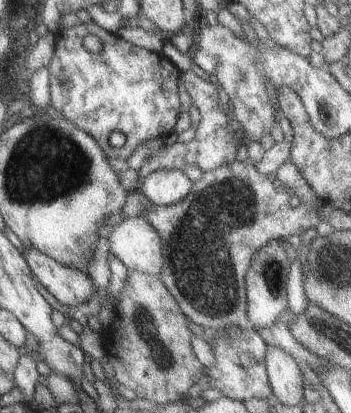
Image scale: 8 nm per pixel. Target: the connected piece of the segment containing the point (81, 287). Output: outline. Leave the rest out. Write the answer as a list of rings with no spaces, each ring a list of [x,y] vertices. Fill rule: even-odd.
[[[23,246],[22,254],[34,278],[52,298],[56,298],[64,306],[84,307],[93,293],[93,286],[86,272],[60,264],[32,247]]]

